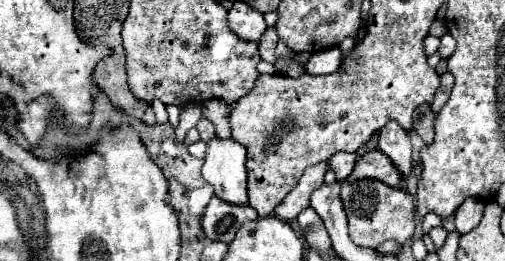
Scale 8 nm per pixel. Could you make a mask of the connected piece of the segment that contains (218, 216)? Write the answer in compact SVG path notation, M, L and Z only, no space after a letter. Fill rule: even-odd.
M212 197L204 211L202 227L212 241L230 243L242 227L242 223L256 217L258 213L250 205L232 205L224 203L220 197Z

